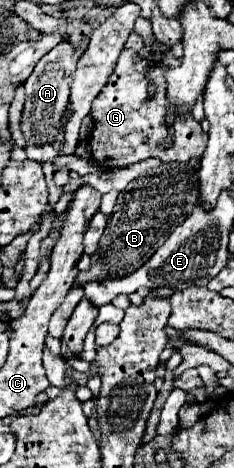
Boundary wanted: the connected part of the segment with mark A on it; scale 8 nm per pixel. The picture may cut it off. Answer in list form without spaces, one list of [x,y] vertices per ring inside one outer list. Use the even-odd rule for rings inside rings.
[[[70,41],[60,43],[58,47],[54,47],[52,51],[48,51],[36,65],[36,69],[32,71],[32,75],[28,77],[28,81],[24,83],[26,87],[26,103],[24,103],[24,113],[22,113],[22,131],[26,137],[26,155],[32,161],[44,163],[44,161],[54,161],[56,159],[56,151],[52,147],[54,139],[58,137],[58,127],[60,127],[60,119],[66,111],[68,105],[68,97],[70,97],[70,83],[74,79],[74,71],[76,71],[76,63],[82,57],[82,53],[86,51],[88,45],[84,47],[76,47]]]

